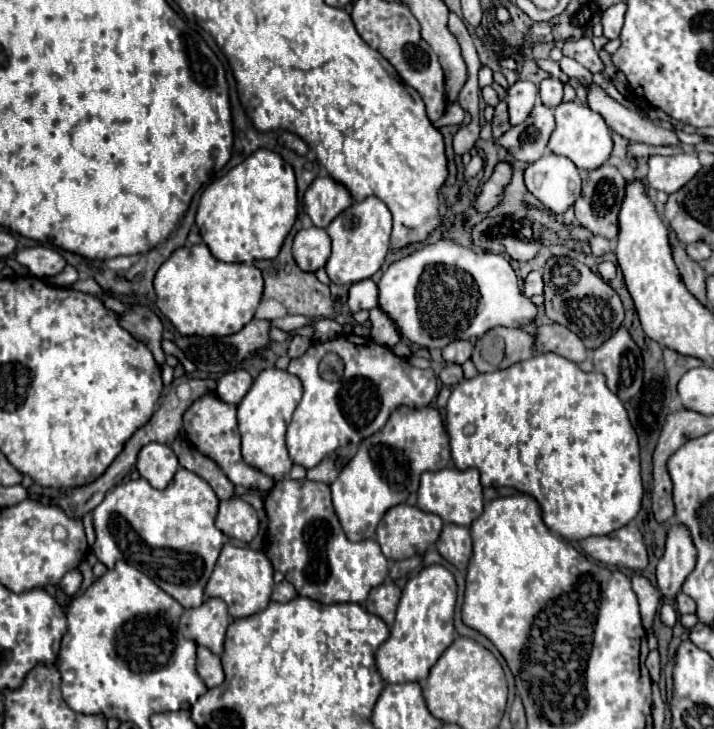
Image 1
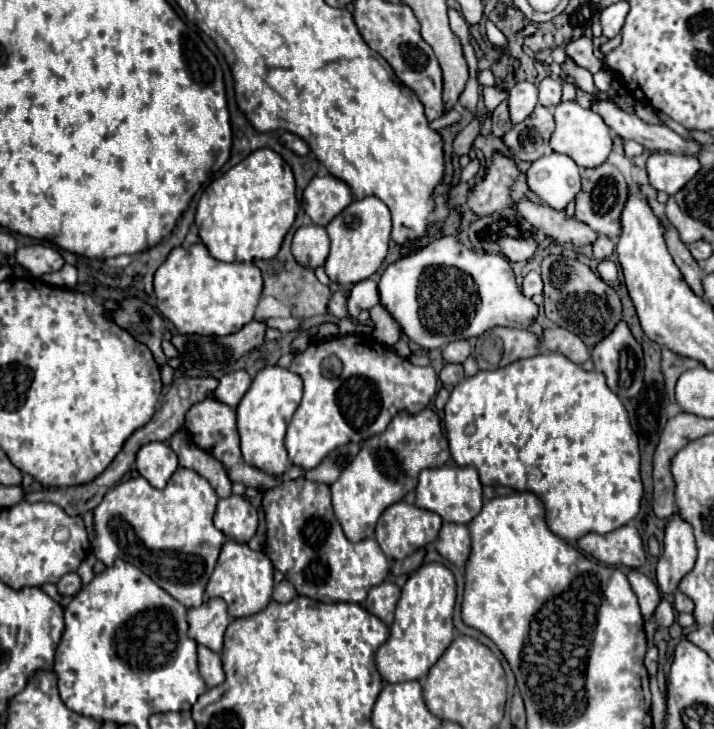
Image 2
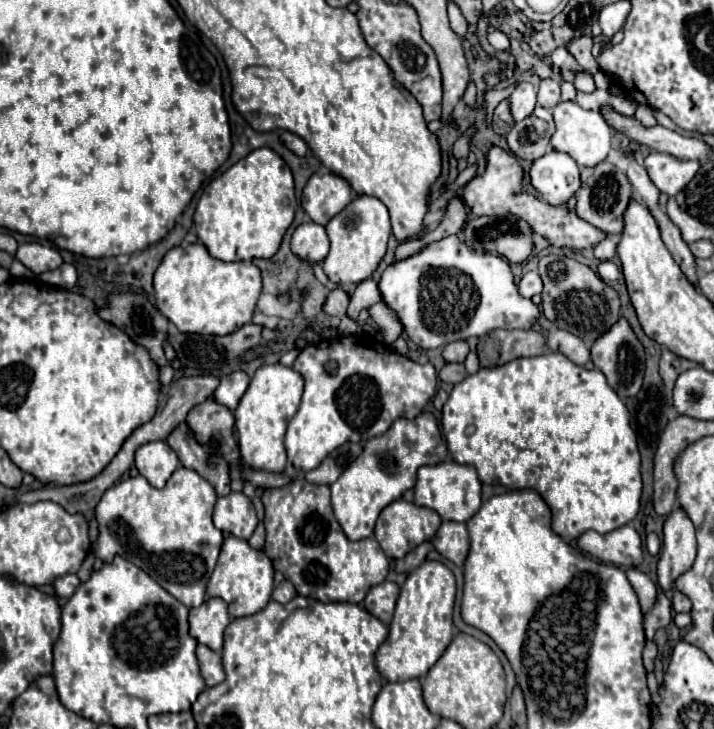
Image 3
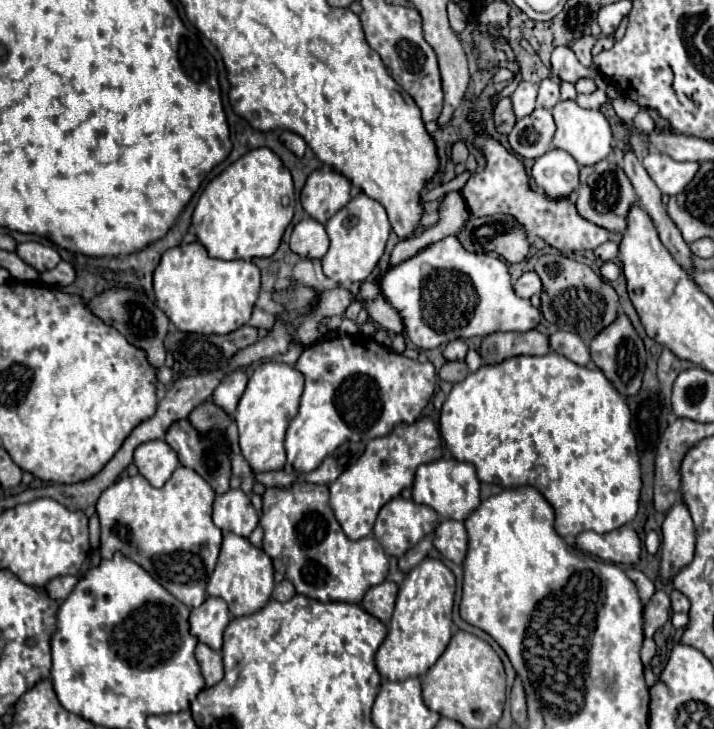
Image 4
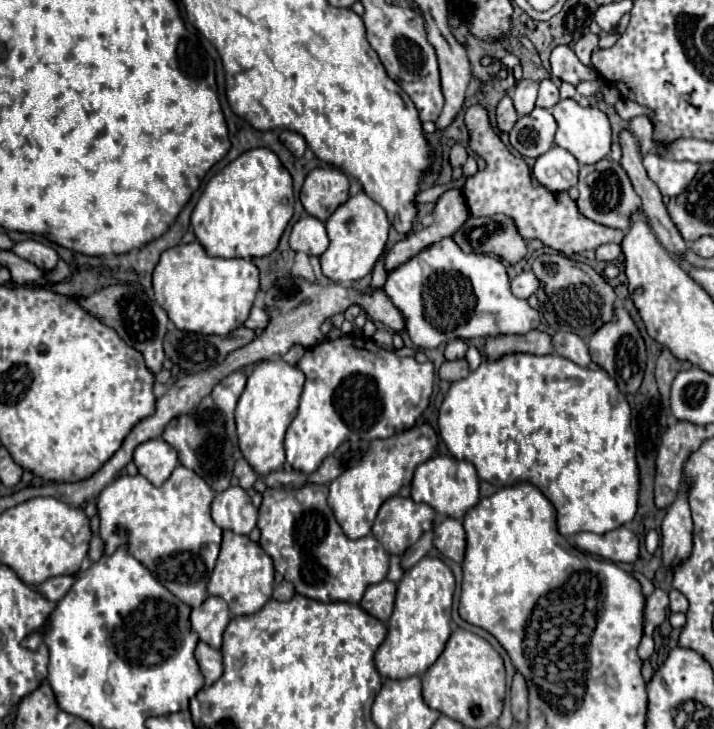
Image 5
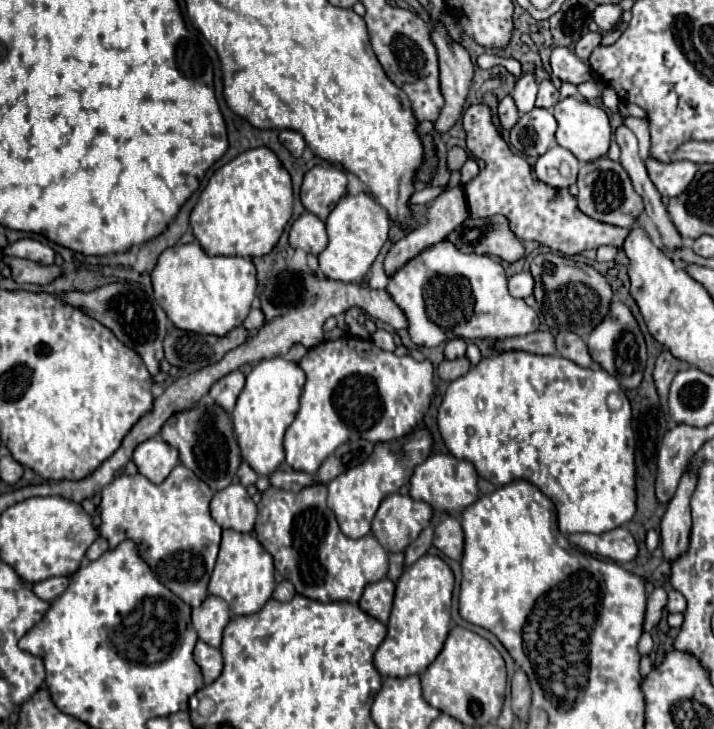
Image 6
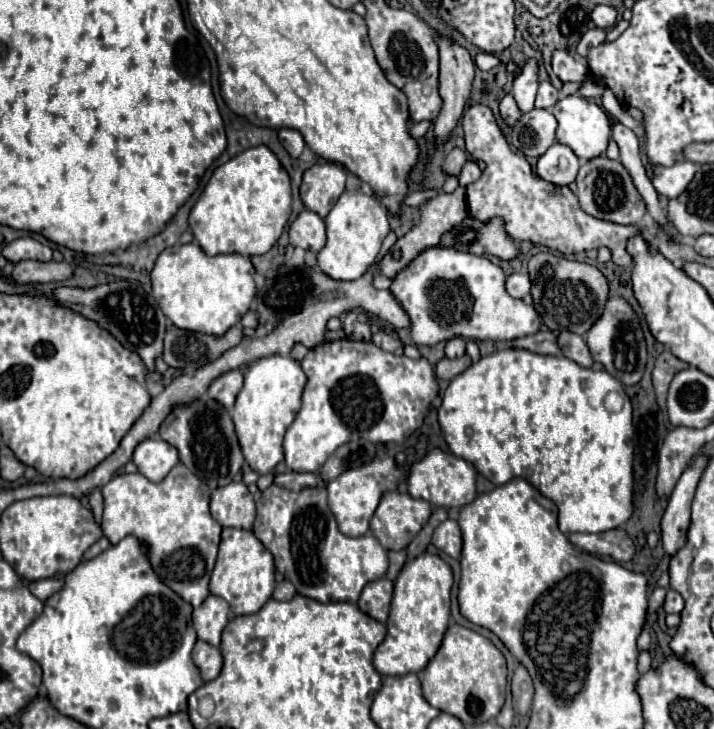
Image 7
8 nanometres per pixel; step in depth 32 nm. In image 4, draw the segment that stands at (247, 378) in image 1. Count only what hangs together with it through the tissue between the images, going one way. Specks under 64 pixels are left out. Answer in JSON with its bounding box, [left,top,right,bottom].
[212,370,248,416]

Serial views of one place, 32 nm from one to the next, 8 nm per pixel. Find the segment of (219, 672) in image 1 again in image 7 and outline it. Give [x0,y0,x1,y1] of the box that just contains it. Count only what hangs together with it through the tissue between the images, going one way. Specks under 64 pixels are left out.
[192,640,222,682]

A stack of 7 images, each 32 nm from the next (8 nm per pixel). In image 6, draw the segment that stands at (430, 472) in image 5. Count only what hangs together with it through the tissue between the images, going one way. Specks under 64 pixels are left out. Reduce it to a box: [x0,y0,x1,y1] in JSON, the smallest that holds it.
[410,454,478,516]

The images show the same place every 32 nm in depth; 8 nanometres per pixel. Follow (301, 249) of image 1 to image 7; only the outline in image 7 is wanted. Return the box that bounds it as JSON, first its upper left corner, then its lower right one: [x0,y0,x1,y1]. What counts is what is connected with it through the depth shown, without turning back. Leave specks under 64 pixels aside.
[290,210,326,254]

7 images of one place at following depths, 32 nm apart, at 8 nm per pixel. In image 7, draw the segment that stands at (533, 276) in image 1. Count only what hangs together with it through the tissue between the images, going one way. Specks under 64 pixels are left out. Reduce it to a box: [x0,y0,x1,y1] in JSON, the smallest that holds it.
[506,274,532,298]

